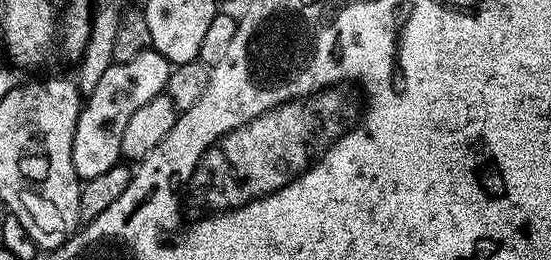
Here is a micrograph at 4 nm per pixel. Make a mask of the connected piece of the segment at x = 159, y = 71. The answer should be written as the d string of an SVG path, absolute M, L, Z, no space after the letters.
M151 49L138 53L131 61L113 63L106 73L102 73L94 93L86 96L86 102L80 108L78 125L74 133L72 156L76 176L82 181L99 177L106 169L117 166L122 156L122 132L125 131L130 117L137 109L142 109L146 101L165 94L173 64L162 53Z

